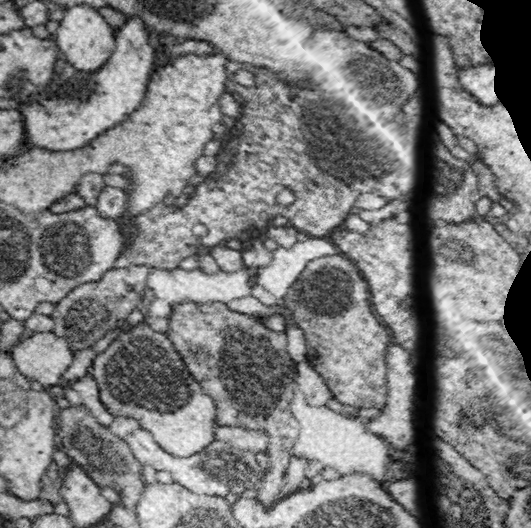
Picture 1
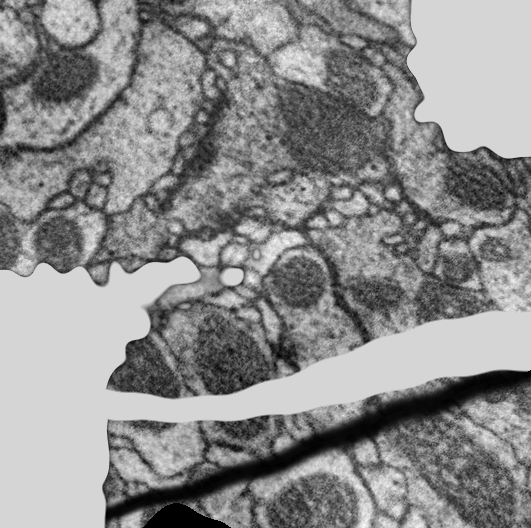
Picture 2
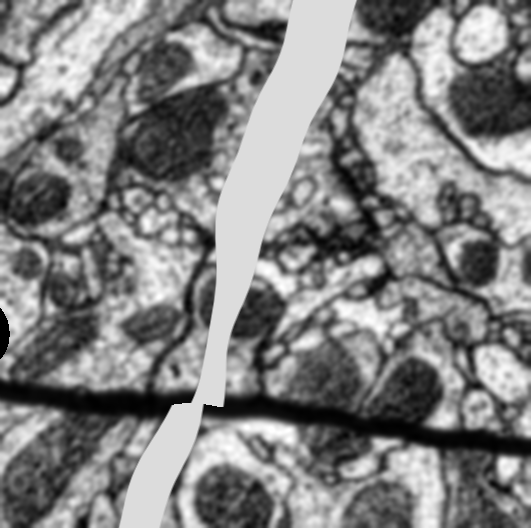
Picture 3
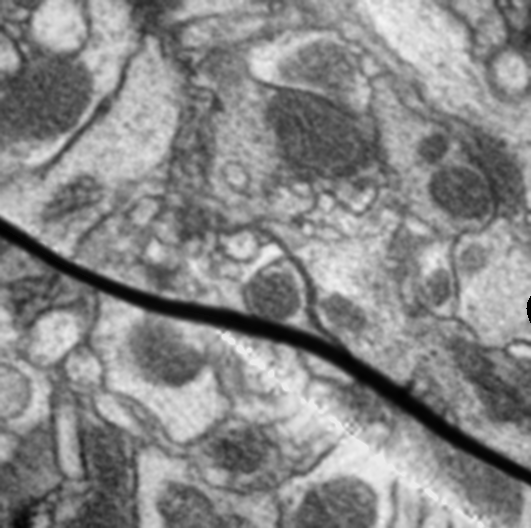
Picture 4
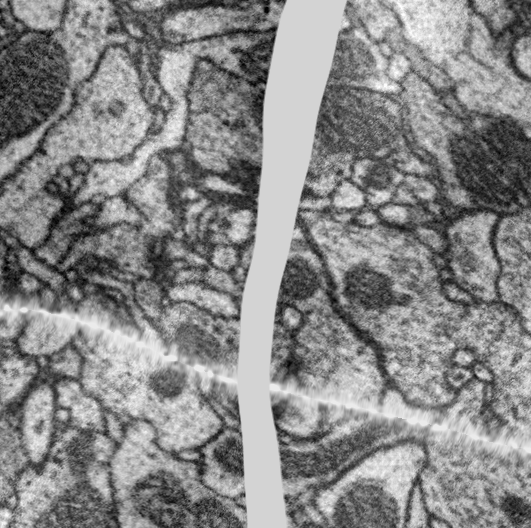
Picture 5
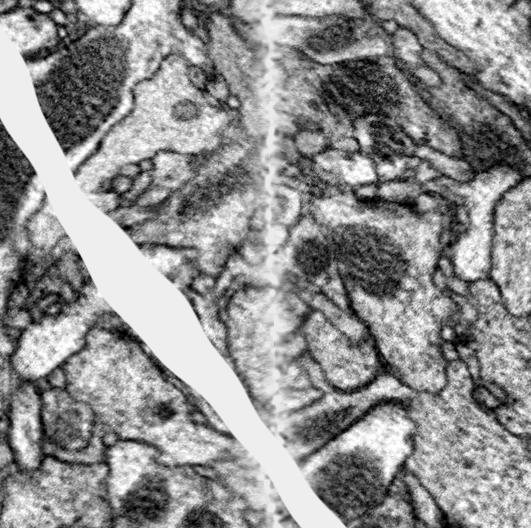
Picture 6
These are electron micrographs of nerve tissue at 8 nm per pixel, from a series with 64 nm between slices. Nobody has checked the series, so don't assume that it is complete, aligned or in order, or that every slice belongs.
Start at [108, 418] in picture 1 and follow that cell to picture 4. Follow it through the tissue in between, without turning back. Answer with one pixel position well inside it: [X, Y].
[82, 366]

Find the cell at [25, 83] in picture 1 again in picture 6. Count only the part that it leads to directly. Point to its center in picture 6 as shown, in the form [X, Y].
[22, 31]

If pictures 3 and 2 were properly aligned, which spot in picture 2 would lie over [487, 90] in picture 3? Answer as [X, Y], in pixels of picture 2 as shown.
[65, 67]

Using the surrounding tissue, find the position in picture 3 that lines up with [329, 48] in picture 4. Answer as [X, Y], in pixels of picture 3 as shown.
[167, 45]

